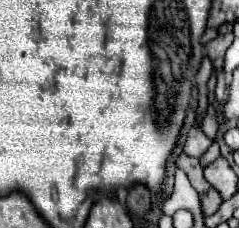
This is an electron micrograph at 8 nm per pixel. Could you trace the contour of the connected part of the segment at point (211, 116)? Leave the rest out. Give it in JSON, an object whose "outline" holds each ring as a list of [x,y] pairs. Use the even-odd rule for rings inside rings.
{"outline":[[[211,104],[208,105],[207,114],[202,122],[202,130],[207,137],[214,140],[219,128],[218,114]]]}

